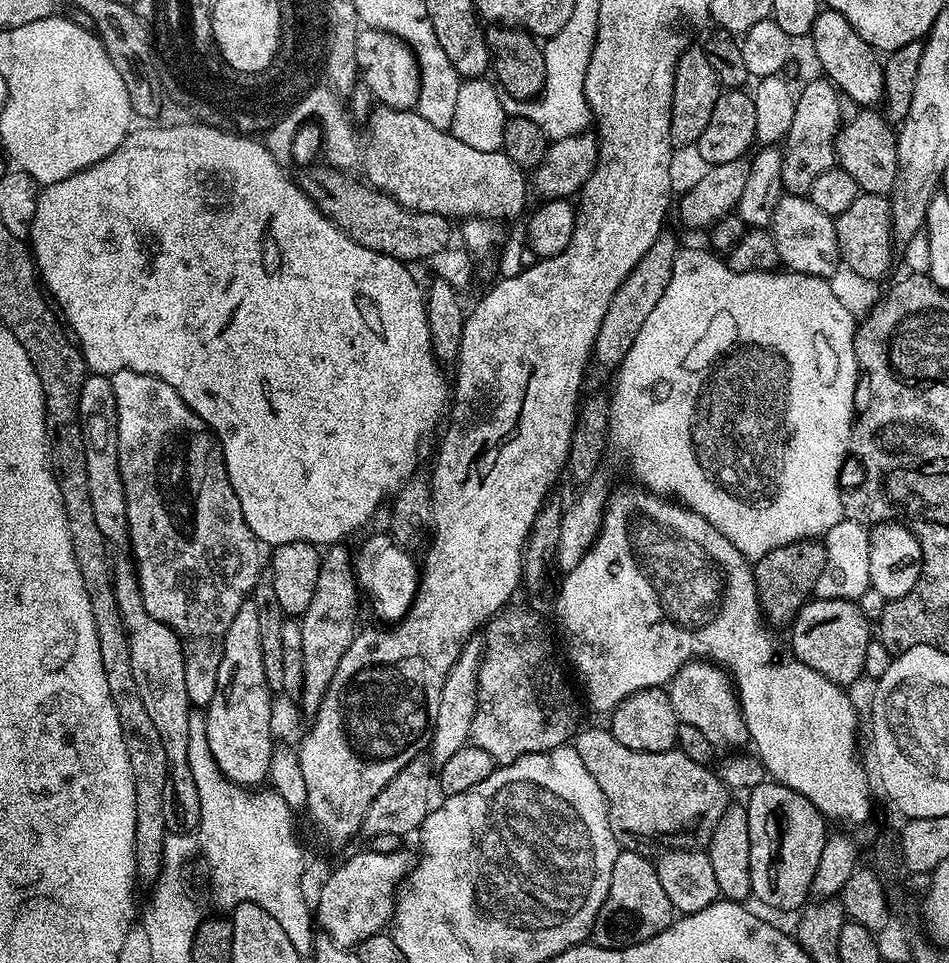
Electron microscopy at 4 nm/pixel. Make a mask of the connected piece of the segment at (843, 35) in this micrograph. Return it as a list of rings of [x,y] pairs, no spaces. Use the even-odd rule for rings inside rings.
[[[820,10],[814,18],[810,41],[812,48],[816,51],[816,60],[825,77],[836,85],[837,89],[845,97],[848,96],[856,106],[876,106],[884,99],[884,65],[877,49],[868,45],[842,18],[842,14],[831,10]],[[848,95],[848,96],[847,96]]]

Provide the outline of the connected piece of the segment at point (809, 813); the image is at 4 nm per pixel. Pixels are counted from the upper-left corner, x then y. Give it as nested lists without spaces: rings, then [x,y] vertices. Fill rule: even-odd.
[[[768,778],[760,785],[751,788],[747,793],[746,807],[748,809],[748,825],[750,826],[750,882],[752,883],[752,896],[760,899],[768,908],[777,908],[780,912],[792,912],[803,909],[809,903],[812,883],[814,882],[814,870],[818,870],[818,862],[822,859],[822,850],[826,846],[830,829],[827,828],[825,817],[821,816],[820,811],[815,808],[811,802],[801,794],[790,790],[786,786],[776,783],[775,780]]]

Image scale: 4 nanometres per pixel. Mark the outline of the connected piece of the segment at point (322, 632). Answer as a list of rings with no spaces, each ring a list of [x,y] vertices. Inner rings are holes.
[[[344,546],[329,547],[320,566],[314,598],[310,598],[310,606],[306,606],[300,620],[302,686],[298,704],[305,713],[314,714],[320,709],[322,700],[326,698],[326,690],[330,690],[330,682],[334,682],[334,674],[338,670],[338,662],[342,662],[342,654],[350,650],[352,639],[358,634],[356,596],[358,597],[358,585],[350,552],[348,554]]]

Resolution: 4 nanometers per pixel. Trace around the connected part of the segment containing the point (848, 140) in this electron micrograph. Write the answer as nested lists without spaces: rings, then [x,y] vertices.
[[[860,110],[853,120],[845,119],[836,138],[836,164],[858,182],[861,193],[879,196],[891,193],[898,174],[897,129],[876,110]]]

